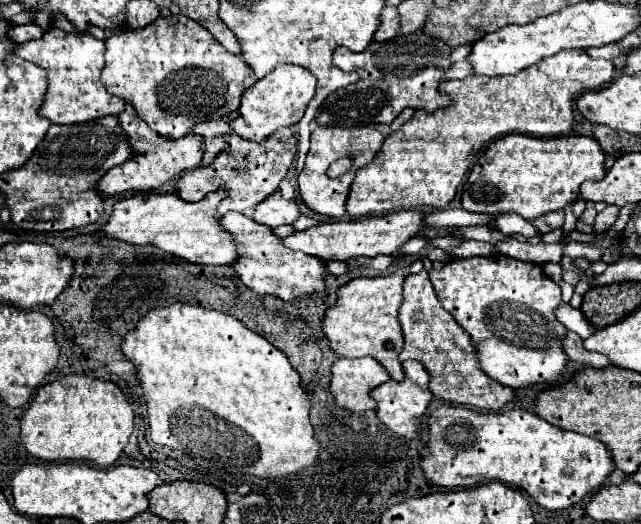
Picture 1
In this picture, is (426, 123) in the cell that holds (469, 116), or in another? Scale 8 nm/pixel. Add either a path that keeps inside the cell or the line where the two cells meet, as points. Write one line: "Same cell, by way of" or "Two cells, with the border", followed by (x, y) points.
Same cell, by way of (448, 128)

